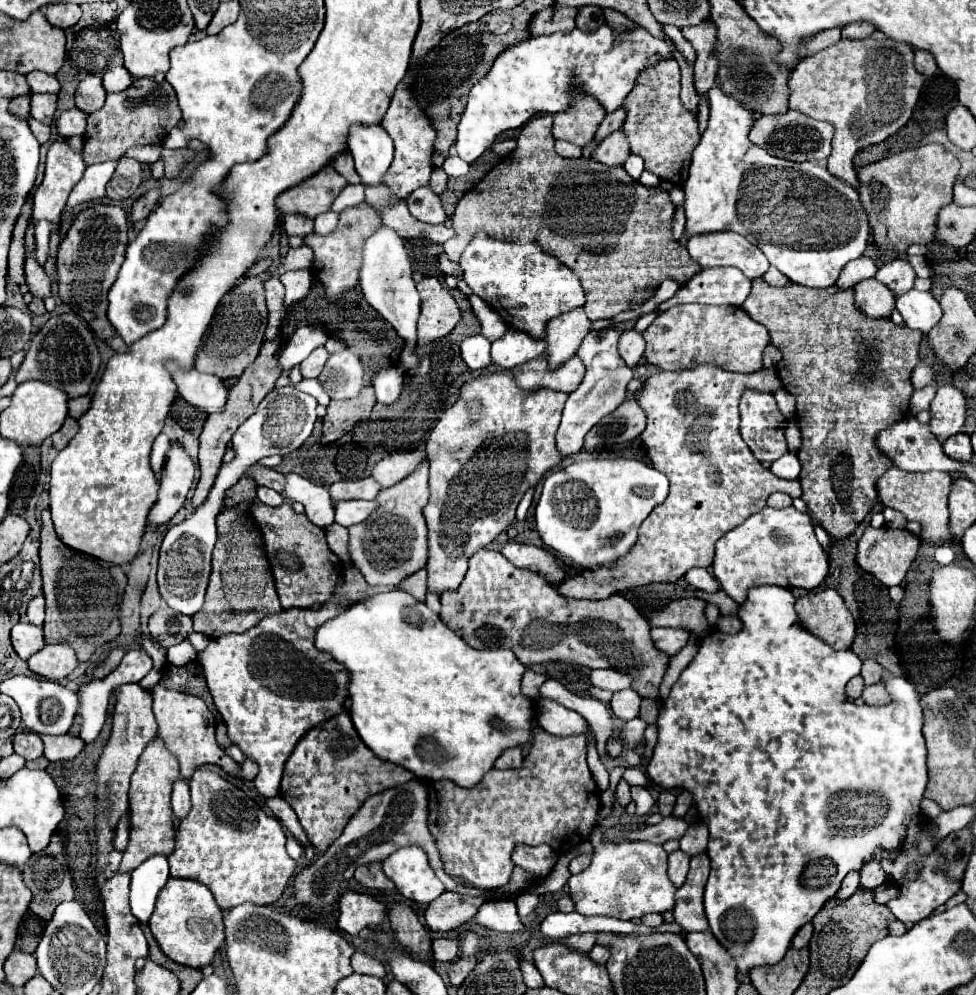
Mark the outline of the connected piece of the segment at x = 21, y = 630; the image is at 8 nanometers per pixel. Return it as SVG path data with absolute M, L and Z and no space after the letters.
M30 622L14 624L14 628L12 628L12 646L22 660L28 660L34 652L38 652L44 646L42 628L38 628Z

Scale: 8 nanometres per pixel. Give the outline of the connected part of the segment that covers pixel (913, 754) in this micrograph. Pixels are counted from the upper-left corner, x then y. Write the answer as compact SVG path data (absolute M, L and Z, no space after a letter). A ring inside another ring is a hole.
M756 586L750 588L746 602L740 606L738 618L744 622L742 630L738 634L724 634L720 630L714 630L714 634L708 634L700 642L698 654L692 658L692 662L682 670L680 678L670 690L670 696L664 704L664 712L658 716L658 744L656 752L652 754L652 760L648 764L648 774L652 780L662 786L662 788L688 788L694 798L694 806L700 814L700 819L704 821L709 830L710 842L708 842L708 856L712 860L712 870L710 878L706 882L706 892L704 892L704 910L710 922L710 930L716 936L716 940L736 958L736 970L738 974L744 974L746 970L752 970L756 966L770 966L776 964L784 958L786 950L790 948L790 942L794 934L798 932L800 926L810 922L824 902L832 898L844 876L850 872L850 868L862 868L862 864L876 852L880 850L896 850L884 856L882 866L888 872L888 882L896 884L900 888L900 898L890 900L890 912L900 920L900 922L918 922L926 916L930 916L938 906L942 906L952 894L960 890L960 882L950 880L946 874L942 874L944 860L932 852L928 856L918 856L916 854L916 840L918 836L910 836L912 830L922 826L922 816L920 812L920 800L928 782L926 776L926 746L924 746L924 736L922 736L922 708L918 700L916 688L904 680L902 676L888 674L886 678L886 688L888 694L892 696L892 702L886 706L854 706L848 702L844 696L844 686L846 682L860 672L860 660L852 650L834 650L810 632L806 632L798 616L794 612L794 596L790 590L782 586ZM920 862L922 874L908 882L904 880L906 864Z

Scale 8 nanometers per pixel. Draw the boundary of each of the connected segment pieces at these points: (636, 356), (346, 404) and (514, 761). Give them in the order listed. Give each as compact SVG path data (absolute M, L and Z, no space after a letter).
M636 328L622 330L620 342L618 342L618 352L630 368L636 366L640 362L642 354L644 354L644 336L642 336L642 332L638 332Z
M364 386L356 398L348 398L340 402L332 400L328 404L326 416L322 418L324 420L322 442L334 442L342 434L350 432L358 422L368 418L374 404L376 404L376 398L374 398L372 386Z
M514 746L514 748L506 748L506 750L498 756L494 768L498 768L498 770L518 768L518 766L522 764L522 760L524 760L524 756L522 756L522 750L520 750L518 746Z

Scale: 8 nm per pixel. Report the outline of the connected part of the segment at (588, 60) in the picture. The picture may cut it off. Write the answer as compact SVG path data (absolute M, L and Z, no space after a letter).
M604 24L596 32L582 32L576 28L570 34L558 32L528 38L522 44L502 52L488 74L470 90L466 110L458 124L458 156L472 164L492 146L500 132L522 126L534 114L556 114L566 110L572 80L584 92L592 94L606 108L606 112L614 112L632 90L638 72L660 58L672 58L670 44L666 38L650 36L644 28L614 34Z

